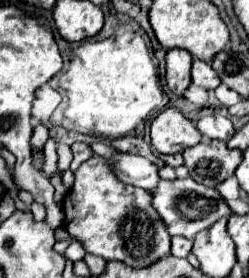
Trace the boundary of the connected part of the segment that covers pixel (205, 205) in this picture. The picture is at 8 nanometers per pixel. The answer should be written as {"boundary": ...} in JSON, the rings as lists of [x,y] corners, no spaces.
{"boundary":[[[191,177],[187,179],[173,179],[173,181],[159,181],[157,189],[151,191],[151,205],[157,209],[157,213],[161,215],[167,231],[171,237],[181,235],[187,239],[193,239],[195,233],[209,229],[209,225],[213,225],[215,221],[219,221],[221,217],[229,217],[231,209],[227,207],[227,203],[219,197],[219,193],[211,187],[205,187],[197,181],[193,181]]]}

